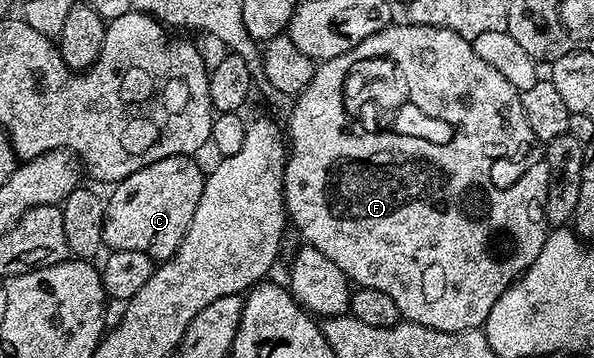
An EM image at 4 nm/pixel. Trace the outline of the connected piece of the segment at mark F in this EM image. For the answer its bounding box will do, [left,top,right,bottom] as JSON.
[283,22,549,332]

